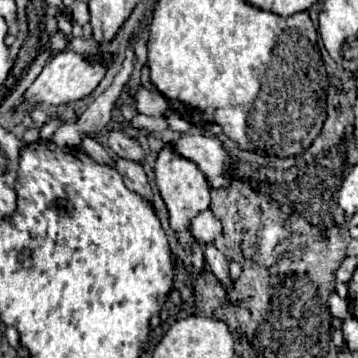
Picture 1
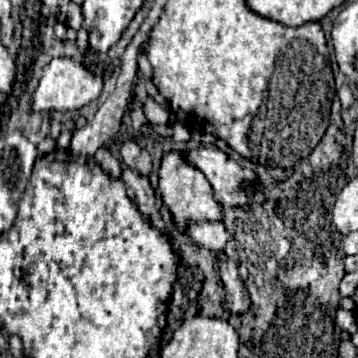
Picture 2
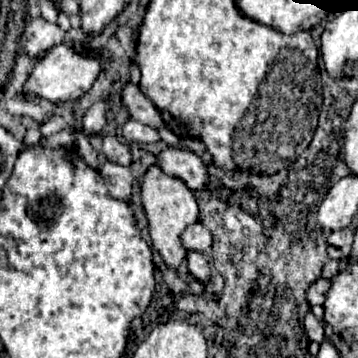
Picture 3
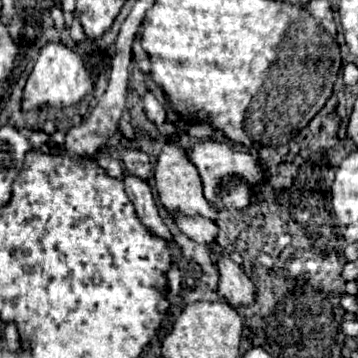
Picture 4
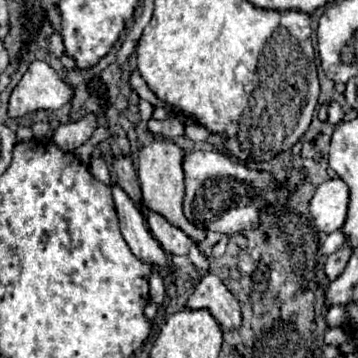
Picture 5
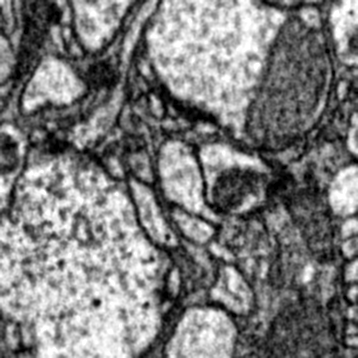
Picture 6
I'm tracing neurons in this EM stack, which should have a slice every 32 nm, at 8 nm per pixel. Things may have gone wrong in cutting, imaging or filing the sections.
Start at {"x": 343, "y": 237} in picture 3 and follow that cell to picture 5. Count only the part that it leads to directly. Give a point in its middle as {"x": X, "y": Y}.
{"x": 336, "y": 240}

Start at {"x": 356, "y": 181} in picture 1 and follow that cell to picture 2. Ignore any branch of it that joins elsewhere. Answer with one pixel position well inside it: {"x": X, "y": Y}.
{"x": 353, "y": 208}

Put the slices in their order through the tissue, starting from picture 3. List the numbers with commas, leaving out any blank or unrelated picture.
3, 1, 2, 4, 6, 5

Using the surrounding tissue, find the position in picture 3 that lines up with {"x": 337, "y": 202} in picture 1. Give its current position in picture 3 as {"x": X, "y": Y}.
{"x": 314, "y": 219}

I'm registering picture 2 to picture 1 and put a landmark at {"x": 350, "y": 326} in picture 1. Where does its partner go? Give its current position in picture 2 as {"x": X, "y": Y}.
{"x": 355, "y": 339}

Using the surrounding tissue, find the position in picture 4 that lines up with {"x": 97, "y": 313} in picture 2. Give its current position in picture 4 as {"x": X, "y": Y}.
{"x": 94, "y": 302}

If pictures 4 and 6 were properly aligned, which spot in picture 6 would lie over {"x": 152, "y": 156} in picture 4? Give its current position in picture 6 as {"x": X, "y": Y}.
{"x": 153, "y": 152}

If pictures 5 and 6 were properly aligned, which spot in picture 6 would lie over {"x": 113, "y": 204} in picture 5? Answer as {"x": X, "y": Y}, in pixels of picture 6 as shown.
{"x": 131, "y": 198}

